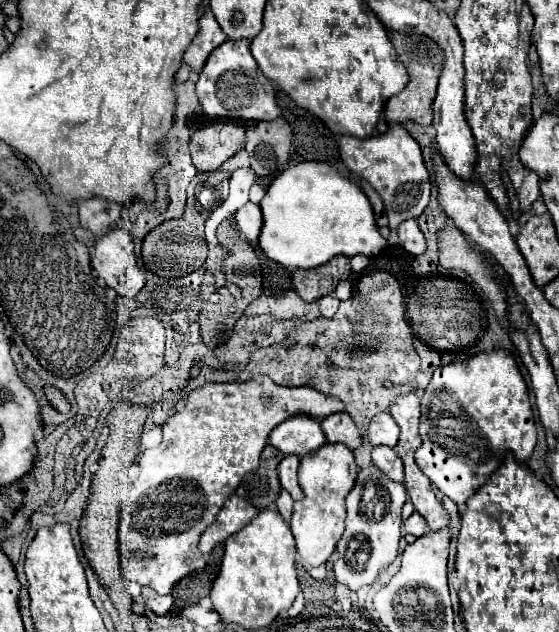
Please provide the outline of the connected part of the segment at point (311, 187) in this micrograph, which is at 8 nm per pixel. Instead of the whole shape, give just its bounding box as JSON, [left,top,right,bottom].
[260,162,386,270]

